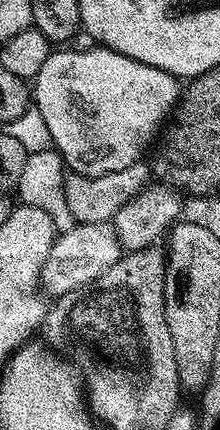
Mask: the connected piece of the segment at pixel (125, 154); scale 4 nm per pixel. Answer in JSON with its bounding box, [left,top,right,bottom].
[32,45,180,177]

